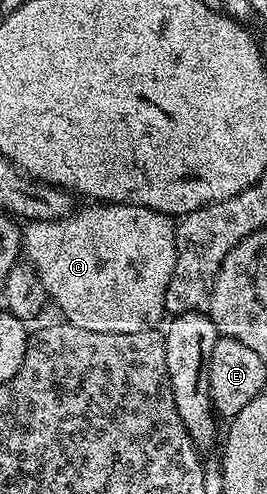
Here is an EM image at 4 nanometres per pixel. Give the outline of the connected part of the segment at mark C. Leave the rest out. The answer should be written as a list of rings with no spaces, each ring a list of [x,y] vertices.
[[[92,203],[89,209],[77,208],[68,217],[57,221],[29,221],[22,229],[22,257],[41,280],[42,287],[47,293],[47,300],[60,308],[65,322],[74,327],[82,327],[82,331],[98,331],[114,335],[130,335],[138,331],[157,328],[165,320],[166,287],[170,287],[170,275],[174,275],[176,262],[176,227],[177,222],[166,213],[153,209],[143,209],[137,205],[114,205],[111,203]]]

